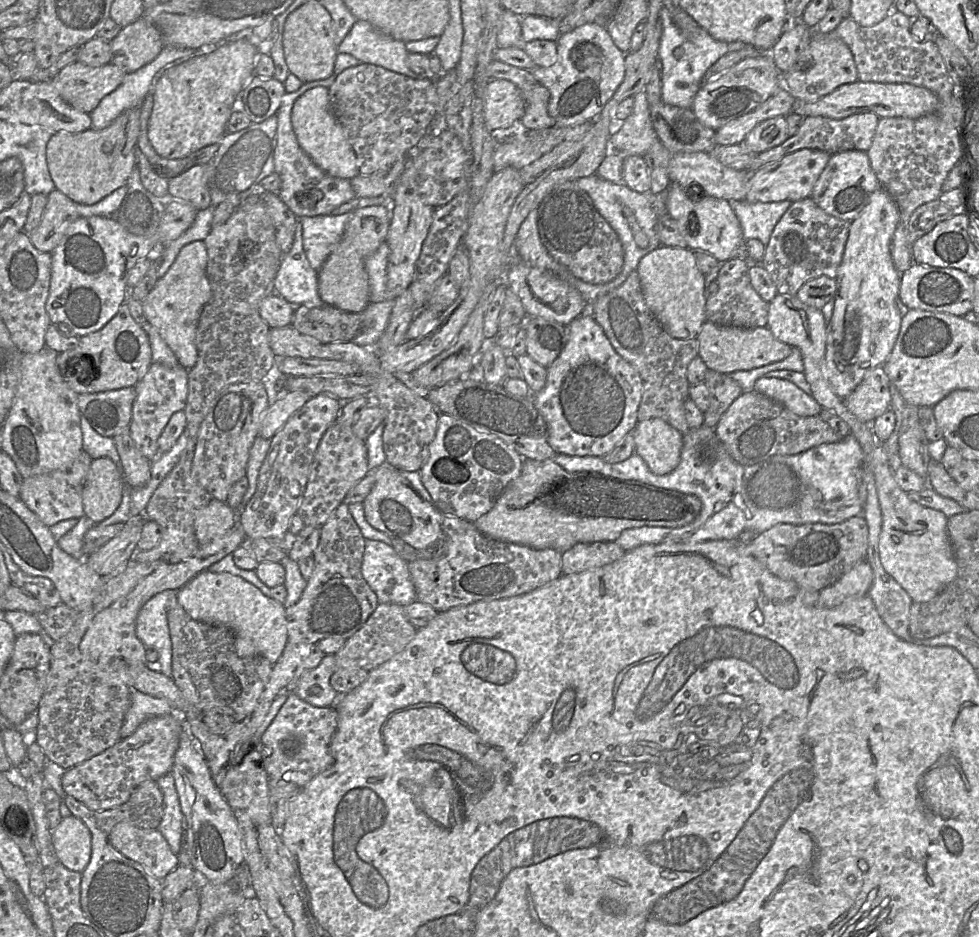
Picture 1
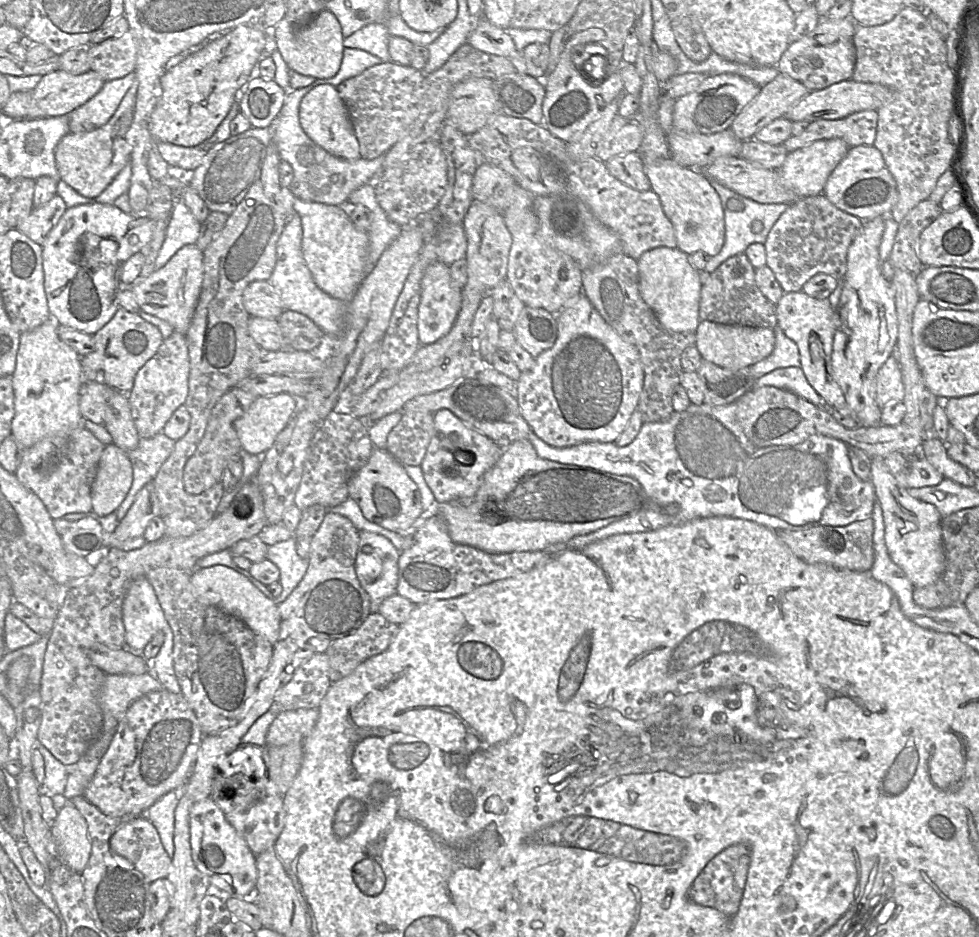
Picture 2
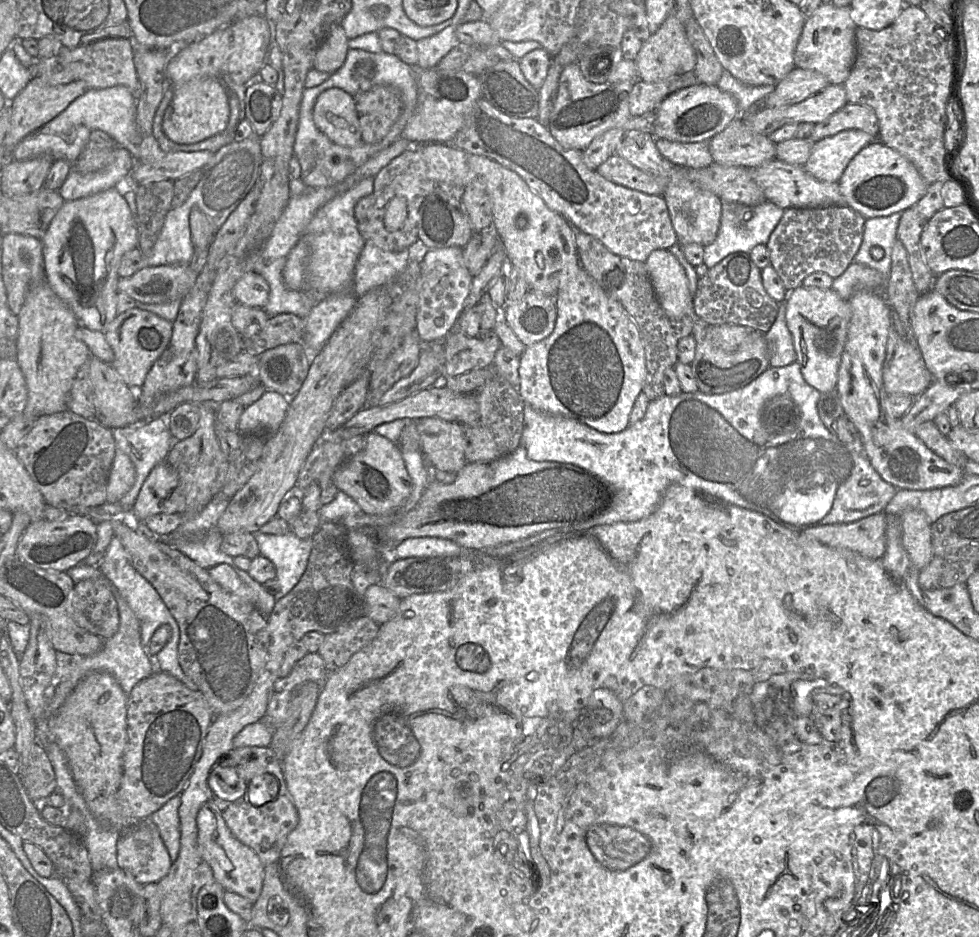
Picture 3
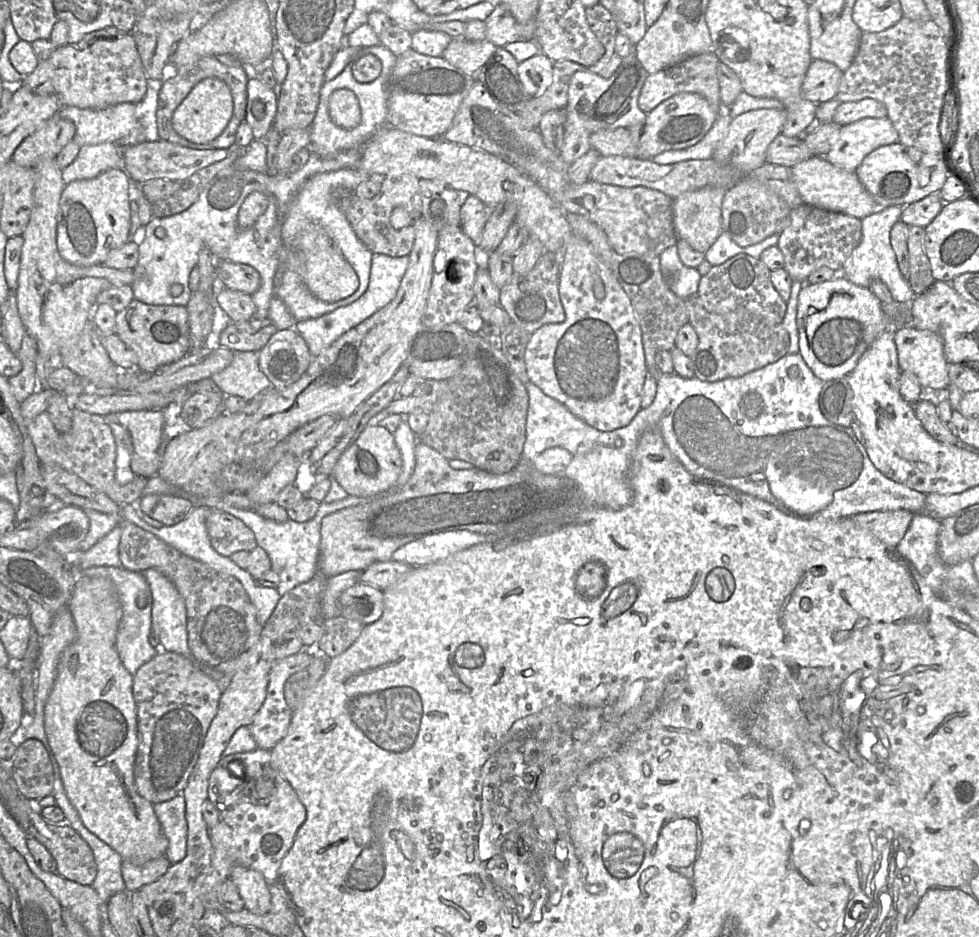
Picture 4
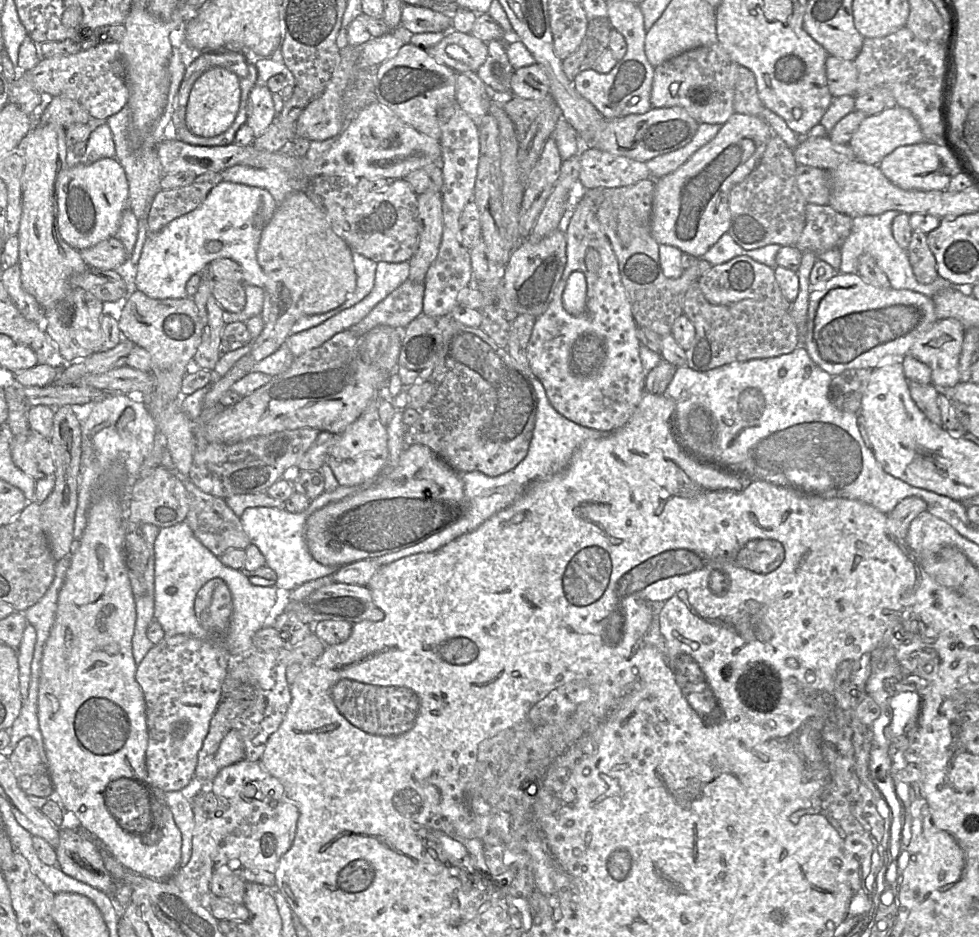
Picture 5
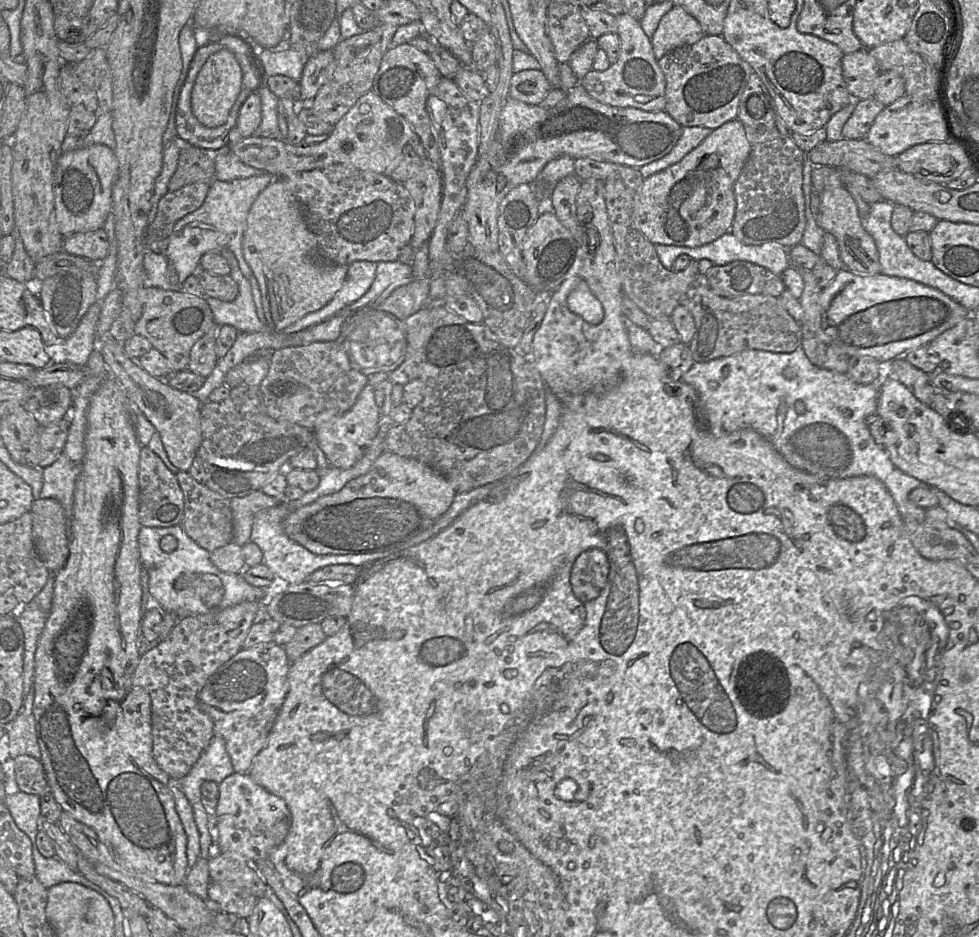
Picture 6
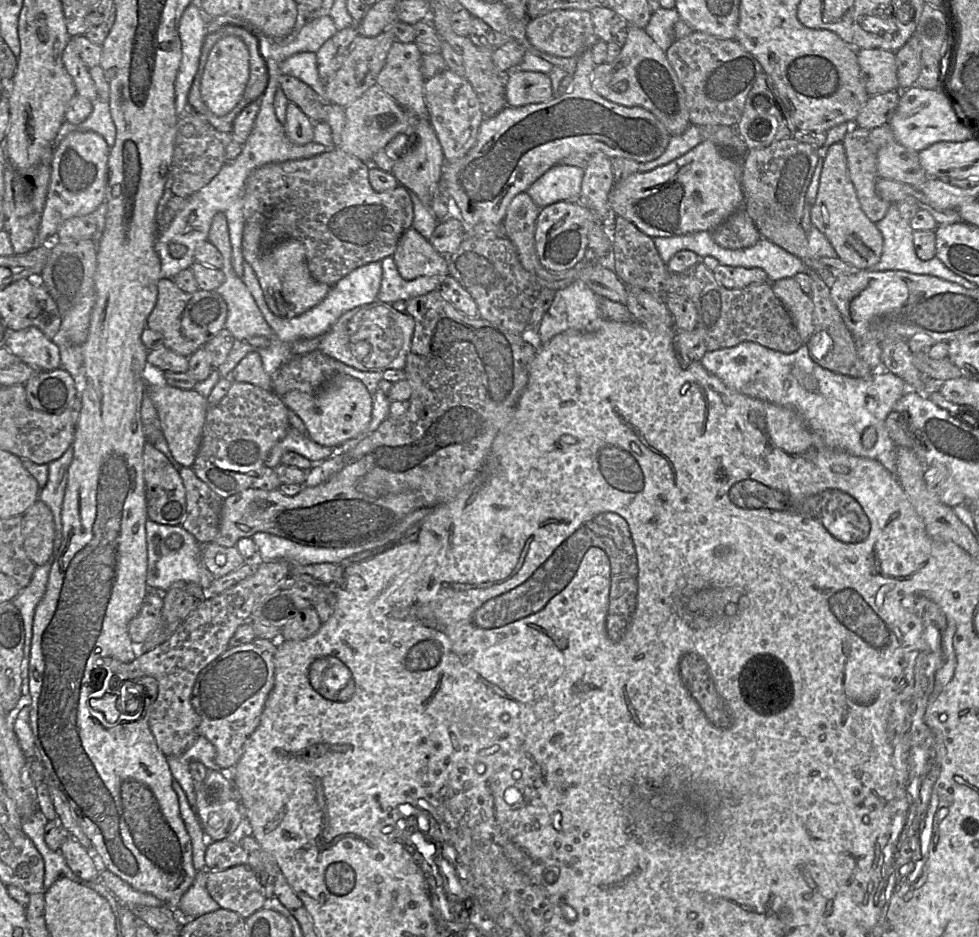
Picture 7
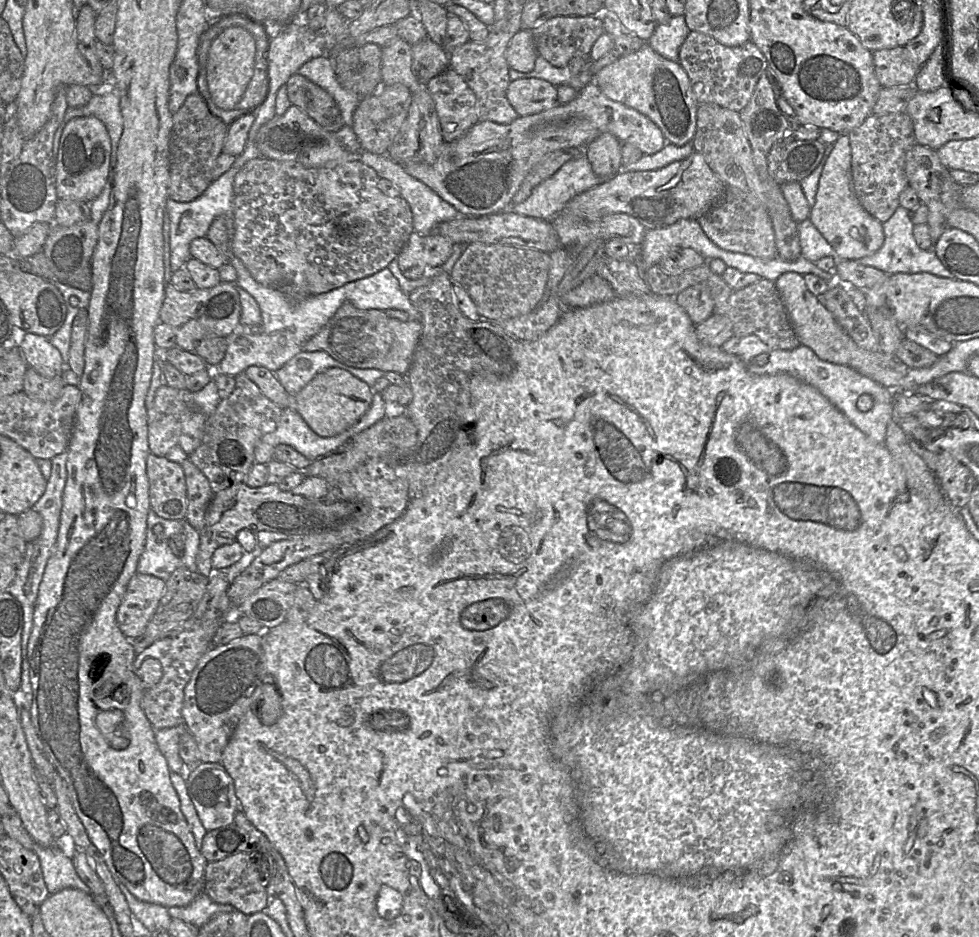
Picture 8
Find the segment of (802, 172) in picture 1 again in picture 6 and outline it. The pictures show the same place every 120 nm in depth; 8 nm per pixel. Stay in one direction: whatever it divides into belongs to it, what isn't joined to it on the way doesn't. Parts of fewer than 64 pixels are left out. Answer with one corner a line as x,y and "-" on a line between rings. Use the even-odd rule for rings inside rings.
937,93
936,101
917,101
908,95
900,97
878,114
865,139
883,154
892,157
916,144
958,140
950,128
947,114

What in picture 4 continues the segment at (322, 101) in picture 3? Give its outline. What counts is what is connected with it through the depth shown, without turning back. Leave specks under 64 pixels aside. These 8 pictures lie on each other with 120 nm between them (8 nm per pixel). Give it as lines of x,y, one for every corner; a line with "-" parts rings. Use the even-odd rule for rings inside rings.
337,89
330,95
328,111
332,122
340,128
350,130
360,124
360,105
349,89

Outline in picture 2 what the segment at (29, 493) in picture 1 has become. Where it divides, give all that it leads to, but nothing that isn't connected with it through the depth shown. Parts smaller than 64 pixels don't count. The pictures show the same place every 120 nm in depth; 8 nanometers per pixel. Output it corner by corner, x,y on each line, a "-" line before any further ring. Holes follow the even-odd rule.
80,426
67,433
45,437
24,449
15,474
23,486
41,499
53,520
70,513
87,513
92,511
91,487
105,447

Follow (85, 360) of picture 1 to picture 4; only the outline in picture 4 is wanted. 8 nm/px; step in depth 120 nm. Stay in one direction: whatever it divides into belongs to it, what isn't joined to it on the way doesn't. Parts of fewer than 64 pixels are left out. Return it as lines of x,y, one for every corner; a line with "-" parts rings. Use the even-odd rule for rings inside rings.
135,299
115,315
114,334
136,355
136,369
152,373
188,352
188,314
183,306
147,305

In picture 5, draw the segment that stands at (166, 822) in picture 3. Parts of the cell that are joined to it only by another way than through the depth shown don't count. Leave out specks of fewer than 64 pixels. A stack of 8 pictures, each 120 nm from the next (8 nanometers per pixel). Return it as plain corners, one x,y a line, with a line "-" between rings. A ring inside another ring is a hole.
181,791
166,792
164,797
173,815
174,822
181,832
181,866
184,866
189,862
192,853
194,816
191,802

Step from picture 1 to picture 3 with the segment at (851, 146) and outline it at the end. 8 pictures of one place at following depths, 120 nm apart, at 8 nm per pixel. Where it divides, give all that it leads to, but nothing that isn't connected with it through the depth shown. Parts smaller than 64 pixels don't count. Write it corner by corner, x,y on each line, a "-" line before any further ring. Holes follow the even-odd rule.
847,103
826,120
816,124
809,139
817,142
841,131
852,129
864,131
877,139
879,120
873,109
865,105

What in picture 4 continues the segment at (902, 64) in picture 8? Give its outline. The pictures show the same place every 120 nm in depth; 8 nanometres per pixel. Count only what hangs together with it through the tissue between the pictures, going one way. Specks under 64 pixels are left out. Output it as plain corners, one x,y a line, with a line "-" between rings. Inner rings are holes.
812,60
801,87
802,97
815,104
836,99
843,74
833,63

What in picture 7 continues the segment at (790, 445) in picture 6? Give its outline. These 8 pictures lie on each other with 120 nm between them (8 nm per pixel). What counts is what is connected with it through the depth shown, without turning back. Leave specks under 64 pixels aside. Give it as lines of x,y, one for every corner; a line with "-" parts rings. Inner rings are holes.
744,341
730,348
706,351
700,359
703,367
717,376
728,387
752,398
764,400
776,405
794,409
803,419
807,427
819,435
825,444
832,449
846,452
853,456
869,458
880,462
891,474
896,476
896,445
889,437
885,420
893,411
895,403
906,392
906,383
895,374
886,370
878,370
867,377
851,377
825,369
815,363
804,343
798,350
787,354
772,350
756,342
-
873,428
876,440
865,449
861,436

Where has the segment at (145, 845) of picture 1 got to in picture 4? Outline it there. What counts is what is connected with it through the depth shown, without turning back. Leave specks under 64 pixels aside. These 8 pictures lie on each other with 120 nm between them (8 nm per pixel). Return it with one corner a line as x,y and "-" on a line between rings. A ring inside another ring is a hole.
165,855
141,866
123,861
121,864
121,873
126,891
134,892
142,886
156,881
168,871
171,865

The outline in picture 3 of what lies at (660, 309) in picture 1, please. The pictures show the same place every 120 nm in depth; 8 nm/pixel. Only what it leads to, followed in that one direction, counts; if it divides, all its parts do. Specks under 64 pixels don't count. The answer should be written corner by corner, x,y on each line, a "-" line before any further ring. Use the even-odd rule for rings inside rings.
667,249
653,251
645,261
657,299
670,318
696,316
683,266

